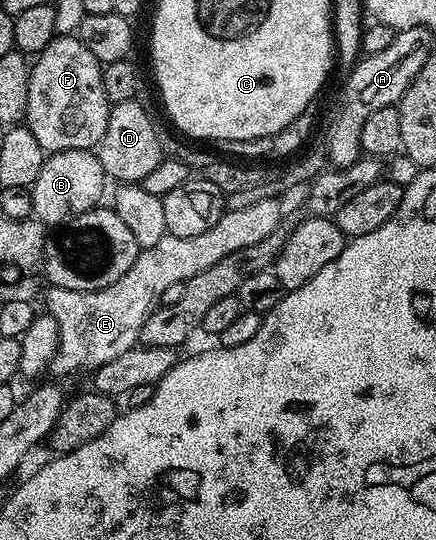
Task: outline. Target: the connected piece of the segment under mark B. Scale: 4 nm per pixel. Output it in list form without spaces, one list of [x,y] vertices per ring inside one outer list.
[[[83,148],[51,153],[30,189],[32,215],[46,226],[63,226],[78,214],[86,214],[103,201],[100,199],[104,196],[104,183],[106,177],[102,162],[95,151]]]

